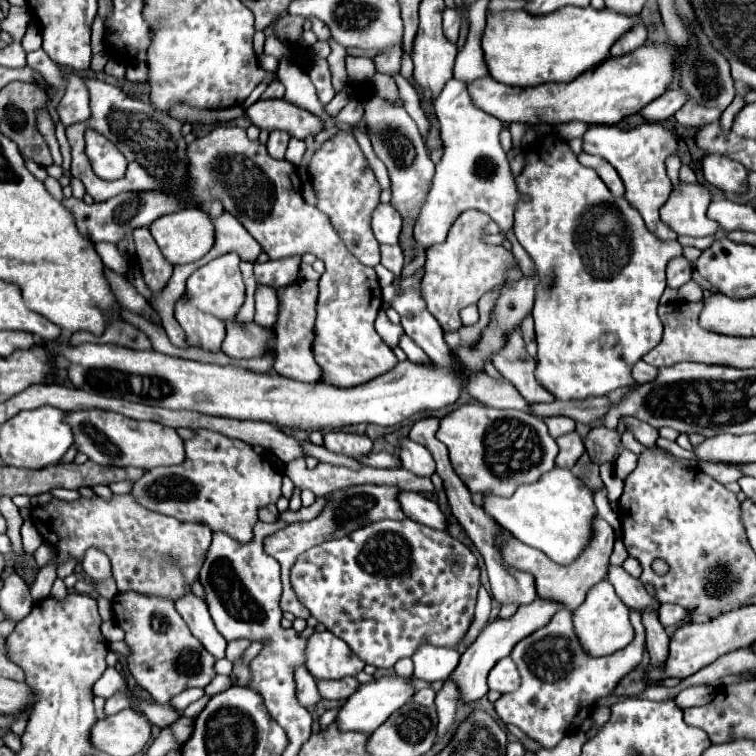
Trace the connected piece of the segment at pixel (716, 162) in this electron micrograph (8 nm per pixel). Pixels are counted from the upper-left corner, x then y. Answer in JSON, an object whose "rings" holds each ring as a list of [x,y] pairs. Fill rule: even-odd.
{"rings":[[[711,153],[703,157],[703,175],[705,179],[719,187],[721,191],[747,193],[747,169],[725,155]]]}

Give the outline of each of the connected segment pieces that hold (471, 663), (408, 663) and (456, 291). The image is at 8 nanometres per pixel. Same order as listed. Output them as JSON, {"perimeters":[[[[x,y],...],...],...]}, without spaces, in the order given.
{"perimeters":[[[[535,599],[533,605],[527,605],[527,607],[517,609],[517,613],[515,613],[511,619],[507,619],[507,621],[495,619],[493,623],[489,623],[489,625],[481,631],[481,635],[473,641],[473,645],[461,655],[459,665],[457,665],[455,671],[451,673],[451,679],[453,679],[453,683],[455,683],[457,689],[459,689],[459,703],[473,703],[473,701],[481,699],[483,695],[487,695],[487,691],[489,691],[489,687],[487,687],[487,675],[489,675],[489,671],[493,669],[493,665],[495,665],[499,659],[511,655],[511,649],[513,649],[523,637],[527,637],[527,635],[531,635],[533,631],[537,631],[537,629],[541,629],[543,625],[547,625],[555,611],[557,611],[557,605],[549,605],[549,601],[537,601],[537,599]]],[[[411,657],[399,659],[399,661],[395,663],[393,669],[395,669],[395,673],[401,675],[401,677],[409,677],[409,675],[413,675],[413,661],[411,661]]],[[[477,211],[461,213],[443,243],[431,245],[425,261],[425,275],[421,279],[421,291],[427,301],[429,313],[439,321],[445,331],[455,331],[461,327],[459,311],[467,305],[475,305],[483,293],[491,291],[497,285],[505,283],[505,273],[511,267],[517,267],[517,261],[509,249],[503,245],[489,245],[483,241],[485,227],[491,221],[489,215]]]]}

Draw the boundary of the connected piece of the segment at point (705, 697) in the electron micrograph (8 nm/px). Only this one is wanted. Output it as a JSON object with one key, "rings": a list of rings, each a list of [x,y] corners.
{"rings":[[[689,687],[683,689],[675,697],[677,707],[697,707],[697,705],[707,705],[713,699],[713,691],[709,687]]]}

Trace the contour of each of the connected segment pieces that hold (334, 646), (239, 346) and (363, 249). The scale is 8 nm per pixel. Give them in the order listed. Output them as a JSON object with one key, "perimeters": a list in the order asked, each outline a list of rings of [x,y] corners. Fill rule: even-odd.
{"perimeters":[[[[317,631],[307,639],[307,663],[315,679],[341,679],[355,677],[363,671],[361,661],[345,641],[335,637],[331,631]]],[[[227,321],[227,337],[223,341],[223,353],[231,359],[251,359],[263,357],[265,349],[269,349],[269,339],[273,343],[275,335],[271,329],[261,327],[257,323],[237,325],[235,321]]],[[[339,131],[331,139],[327,139],[319,151],[315,151],[309,179],[317,193],[317,209],[329,215],[331,223],[335,225],[337,233],[341,235],[347,249],[369,267],[379,263],[379,243],[371,231],[371,213],[379,205],[379,183],[369,167],[367,157],[363,155],[361,147],[357,145],[355,137],[349,131]]]]}

